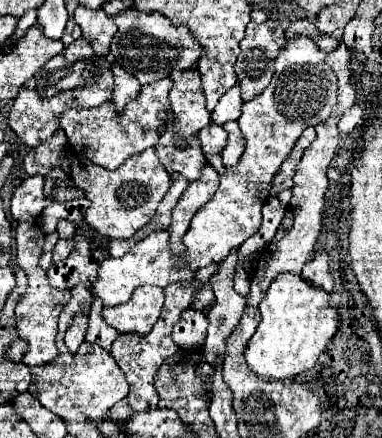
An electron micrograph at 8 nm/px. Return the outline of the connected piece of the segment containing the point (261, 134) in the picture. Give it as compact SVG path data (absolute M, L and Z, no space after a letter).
M296 37L286 43L274 61L276 73L270 87L242 107L238 123L246 139L246 151L234 167L226 167L214 197L196 211L184 235L184 255L170 255L170 235L168 231L158 231L138 241L122 259L110 257L102 261L92 293L104 301L104 307L126 303L138 285L166 287L172 281L188 283L198 269L224 261L232 249L238 249L260 229L262 205L268 199L272 177L278 167L288 157L302 131L326 121L336 103L338 81L334 71L326 67L324 57L326 53L308 37Z

